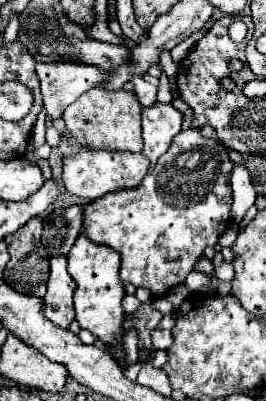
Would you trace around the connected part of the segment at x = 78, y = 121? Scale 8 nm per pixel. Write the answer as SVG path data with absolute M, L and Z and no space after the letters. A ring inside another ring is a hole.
M103 87L89 89L83 97L79 97L75 103L71 103L65 109L63 119L67 123L71 137L61 135L61 145L55 151L59 159L71 153L71 145L83 145L93 149L129 149L129 151L141 151L143 147L141 105L135 93L131 91L125 91L125 89L107 91Z

